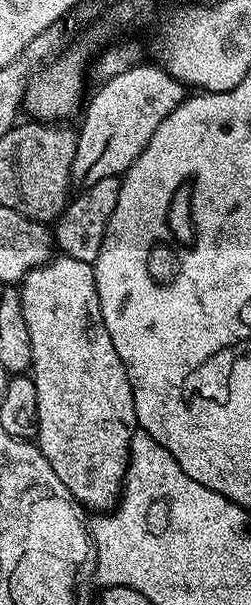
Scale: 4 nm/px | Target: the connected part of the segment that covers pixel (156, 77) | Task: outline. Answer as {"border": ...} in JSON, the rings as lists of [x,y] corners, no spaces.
{"border":[[[135,63],[128,70],[109,77],[103,83],[106,85],[91,98],[90,105],[89,100],[85,105],[86,117],[82,120],[82,128],[77,129],[78,145],[70,175],[79,189],[100,182],[100,178],[121,177],[126,173],[144,146],[148,146],[152,134],[156,134],[156,126],[186,99],[187,89],[173,80],[165,67],[142,63]]]}

